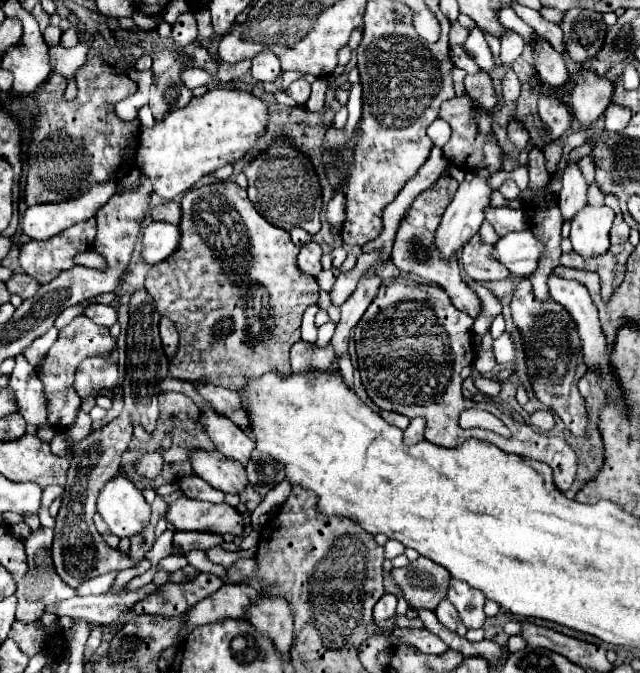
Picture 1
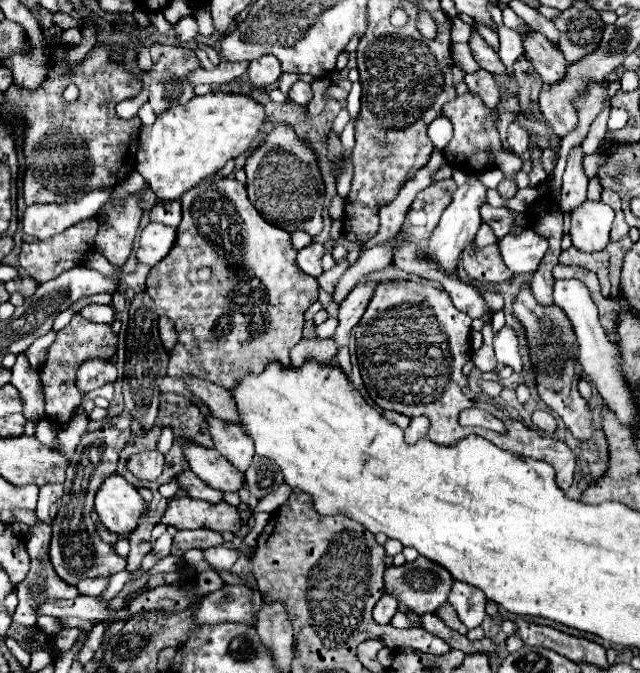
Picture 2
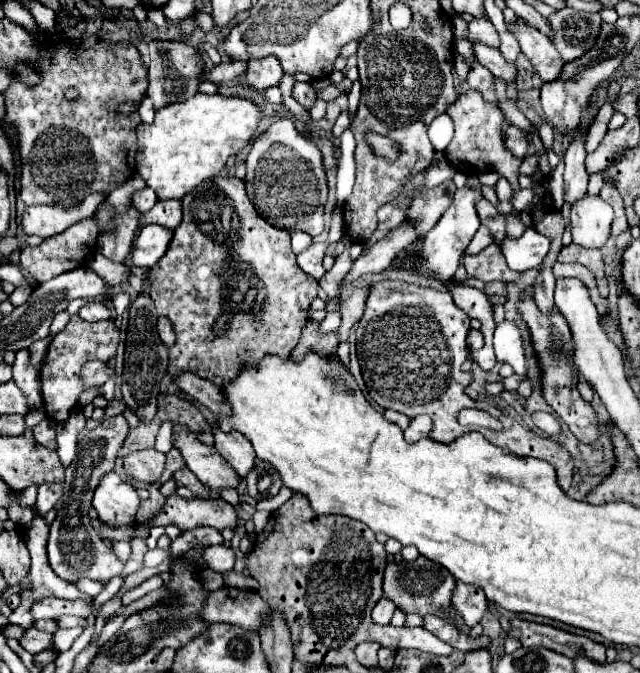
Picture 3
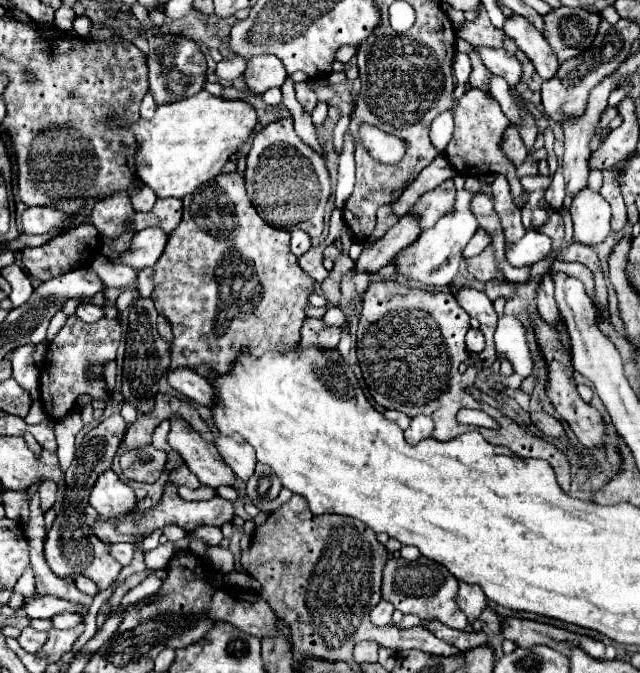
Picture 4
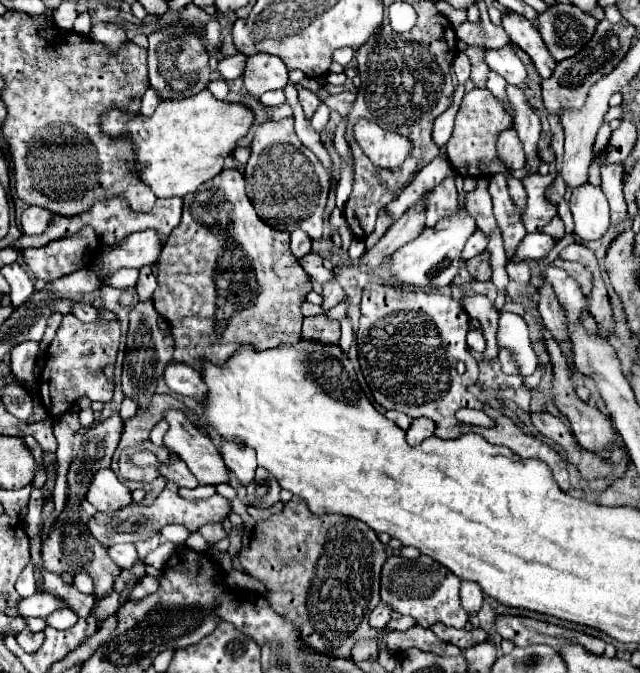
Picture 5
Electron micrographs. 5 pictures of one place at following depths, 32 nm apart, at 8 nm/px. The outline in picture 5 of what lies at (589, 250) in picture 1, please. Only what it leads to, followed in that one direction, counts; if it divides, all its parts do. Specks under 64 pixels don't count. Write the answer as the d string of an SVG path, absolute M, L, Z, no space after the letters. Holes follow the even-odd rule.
M584 184L570 196L570 210L574 216L574 234L584 240L600 240L610 228L610 208L602 188Z

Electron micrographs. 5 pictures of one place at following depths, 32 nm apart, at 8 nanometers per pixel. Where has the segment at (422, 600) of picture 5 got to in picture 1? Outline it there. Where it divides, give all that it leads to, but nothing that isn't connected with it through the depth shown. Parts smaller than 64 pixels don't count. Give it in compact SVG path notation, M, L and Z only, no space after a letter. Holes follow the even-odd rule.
M420 556L414 566L394 568L392 576L402 592L402 598L416 610L436 610L438 602L446 598L450 584L450 572L424 556Z

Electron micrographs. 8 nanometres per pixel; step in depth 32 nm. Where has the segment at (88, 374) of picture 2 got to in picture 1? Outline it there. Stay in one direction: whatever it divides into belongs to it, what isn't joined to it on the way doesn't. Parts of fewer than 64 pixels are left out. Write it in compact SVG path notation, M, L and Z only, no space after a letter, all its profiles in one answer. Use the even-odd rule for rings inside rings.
M94 356L80 362L74 388L82 398L82 410L90 412L100 390L114 390L118 384L118 364L110 356Z

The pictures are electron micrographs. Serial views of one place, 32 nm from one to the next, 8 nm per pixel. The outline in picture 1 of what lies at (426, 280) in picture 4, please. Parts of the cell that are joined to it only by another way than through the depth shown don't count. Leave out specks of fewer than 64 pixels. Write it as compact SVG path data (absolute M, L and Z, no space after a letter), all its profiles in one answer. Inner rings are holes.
M484 142L484 160L474 168L474 174L466 174L464 182L460 184L454 200L450 202L450 206L446 208L444 216L442 216L442 222L438 226L438 232L436 232L436 248L440 250L440 254L444 258L456 254L464 242L468 242L480 228L480 224L484 222L484 210L490 206L490 198L492 198L492 188L488 184L488 178L496 172L502 170L502 158L504 158L504 150L500 148L498 142Z

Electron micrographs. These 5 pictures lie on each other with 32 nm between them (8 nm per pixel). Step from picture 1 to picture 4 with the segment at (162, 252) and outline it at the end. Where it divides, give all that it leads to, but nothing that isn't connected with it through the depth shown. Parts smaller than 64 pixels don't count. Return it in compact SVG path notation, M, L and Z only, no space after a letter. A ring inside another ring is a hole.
M144 228L134 234L132 244L124 256L112 260L114 264L126 264L130 268L146 268L154 266L162 256L168 242L168 234L160 228Z

